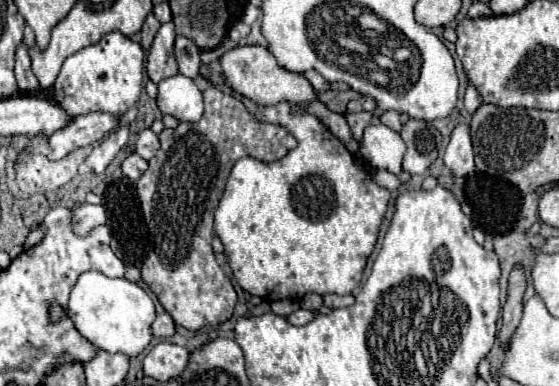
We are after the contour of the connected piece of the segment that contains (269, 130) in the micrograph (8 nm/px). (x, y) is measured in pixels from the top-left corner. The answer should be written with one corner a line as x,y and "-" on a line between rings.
216,87
204,91
204,105
206,111
198,123
180,123
176,129
164,129
160,133
162,147
150,161
148,171
136,181
144,219
148,225
148,233
152,237
152,251
142,265
142,279
156,293
162,307
172,315
174,323
190,331
196,331
206,325
220,325
228,321
234,313
236,291
230,279
216,263
214,251
210,247
210,241
214,237
214,211
220,203
226,179
234,163
242,157
254,157
266,163
278,161
290,149
296,147
296,139
284,127
256,121
240,99
222,93

